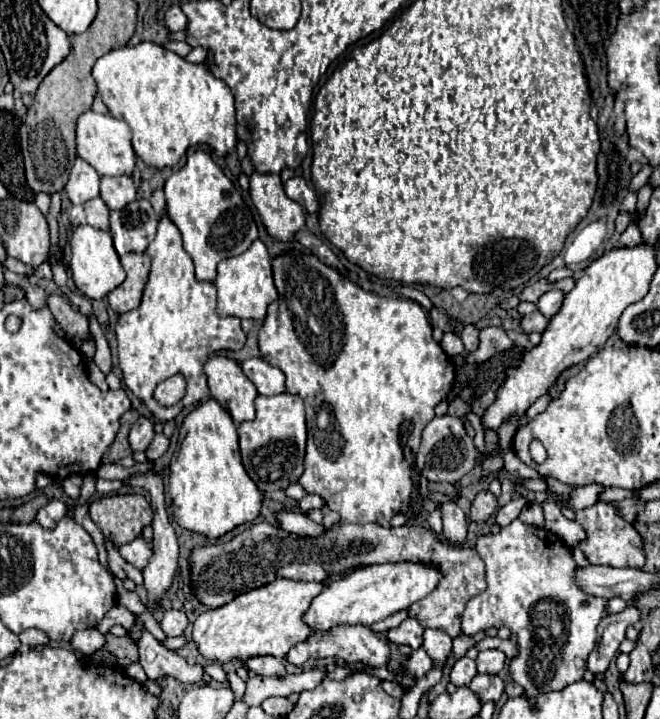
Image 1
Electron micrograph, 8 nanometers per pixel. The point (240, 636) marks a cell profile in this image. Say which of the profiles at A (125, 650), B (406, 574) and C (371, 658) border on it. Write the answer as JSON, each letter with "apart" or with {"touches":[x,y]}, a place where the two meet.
{"A":"apart","B":{"touches":[321,592]},"C":{"touches":[296,643]}}

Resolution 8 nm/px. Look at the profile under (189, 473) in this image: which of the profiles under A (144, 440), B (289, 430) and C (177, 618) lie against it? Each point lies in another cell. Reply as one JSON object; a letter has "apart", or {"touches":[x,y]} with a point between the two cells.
{"A":"apart","B":{"touches":[242,463]},"C":"apart"}

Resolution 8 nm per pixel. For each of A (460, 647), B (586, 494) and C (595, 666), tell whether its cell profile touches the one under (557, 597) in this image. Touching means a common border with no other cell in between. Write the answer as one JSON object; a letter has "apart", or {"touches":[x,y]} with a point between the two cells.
{"A":{"touches":[473,635]},"B":"apart","C":{"touches":[595,642]}}

